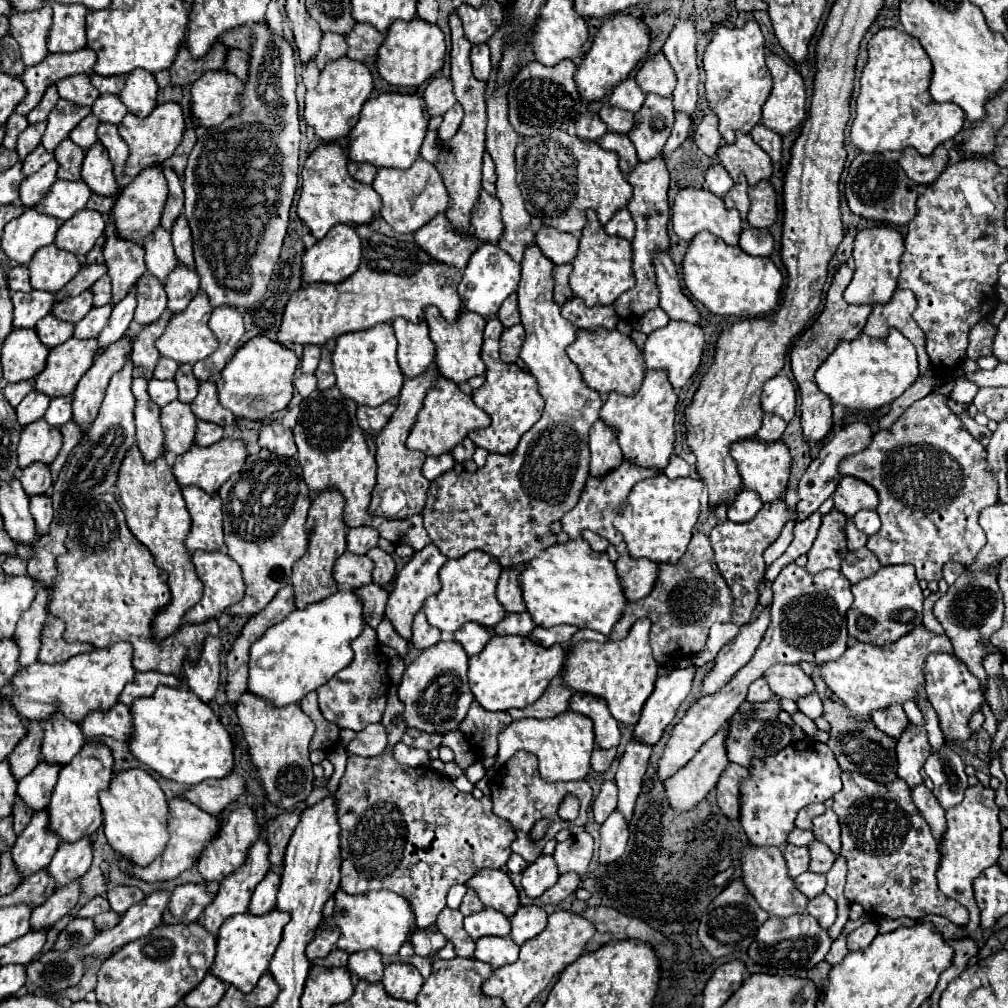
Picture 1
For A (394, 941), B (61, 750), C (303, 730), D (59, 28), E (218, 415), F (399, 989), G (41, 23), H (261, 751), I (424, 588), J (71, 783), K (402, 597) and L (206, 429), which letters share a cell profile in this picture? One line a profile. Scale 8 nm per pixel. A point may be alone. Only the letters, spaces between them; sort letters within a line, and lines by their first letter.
A
B
C H
D
E
F
G
I K
J
L

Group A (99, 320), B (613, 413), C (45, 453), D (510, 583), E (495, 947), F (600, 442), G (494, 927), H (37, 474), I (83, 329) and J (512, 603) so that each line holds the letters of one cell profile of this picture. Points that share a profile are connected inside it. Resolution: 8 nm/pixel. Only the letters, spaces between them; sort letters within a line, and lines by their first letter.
A I
B
C
D J
E
F
G
H

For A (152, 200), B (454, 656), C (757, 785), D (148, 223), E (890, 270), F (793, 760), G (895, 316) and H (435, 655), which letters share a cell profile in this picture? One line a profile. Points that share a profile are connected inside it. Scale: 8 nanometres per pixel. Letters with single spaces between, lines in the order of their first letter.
A D
B H
C F
E
G

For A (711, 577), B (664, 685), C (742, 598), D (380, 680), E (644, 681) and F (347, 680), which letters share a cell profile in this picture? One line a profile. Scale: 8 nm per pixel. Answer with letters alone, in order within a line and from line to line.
A
B
C
D F
E

